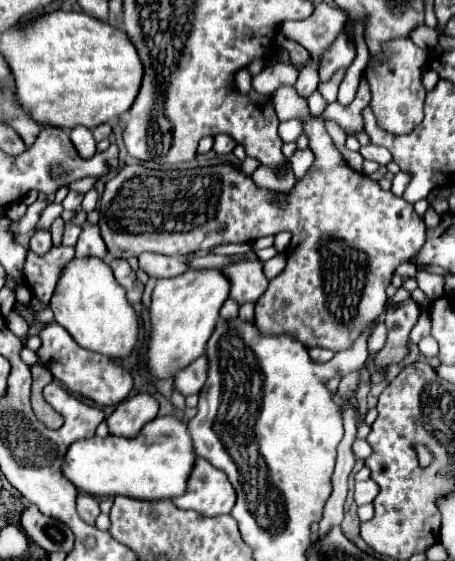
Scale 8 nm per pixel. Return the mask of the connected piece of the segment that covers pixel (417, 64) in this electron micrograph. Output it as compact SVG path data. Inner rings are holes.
M409 38L393 40L385 46L387 62L377 64L371 58L365 76L371 86L371 108L379 126L391 134L409 134L421 120L423 120L423 102L425 102L425 86L423 86L423 66L425 66L425 52L413 44Z

